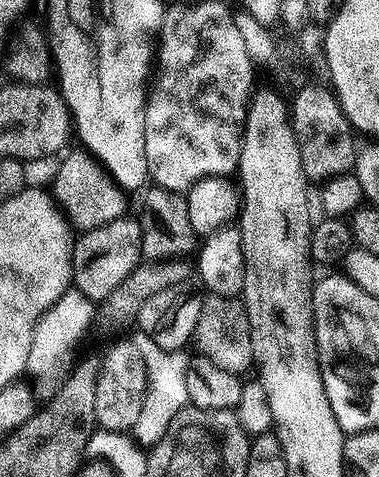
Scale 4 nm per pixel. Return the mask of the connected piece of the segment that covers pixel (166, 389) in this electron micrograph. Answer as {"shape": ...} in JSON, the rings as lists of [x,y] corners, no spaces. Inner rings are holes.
{"shape":[[[135,331],[133,335],[132,343],[136,350],[140,350],[140,358],[144,358],[146,397],[140,406],[140,418],[136,418],[134,423],[132,439],[135,444],[149,450],[156,442],[160,442],[160,438],[164,438],[172,418],[176,418],[176,414],[180,414],[180,410],[190,404],[187,385],[190,356],[182,350],[160,350],[160,346],[156,346],[156,342],[152,342],[152,338],[143,332]]]}

